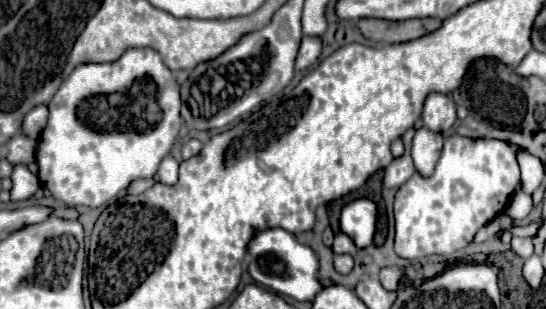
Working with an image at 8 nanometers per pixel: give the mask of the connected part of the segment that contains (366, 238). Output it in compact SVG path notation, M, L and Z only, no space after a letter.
M353 200L341 210L341 232L345 232L355 242L355 246L363 250L373 242L375 218L377 206L371 200Z

